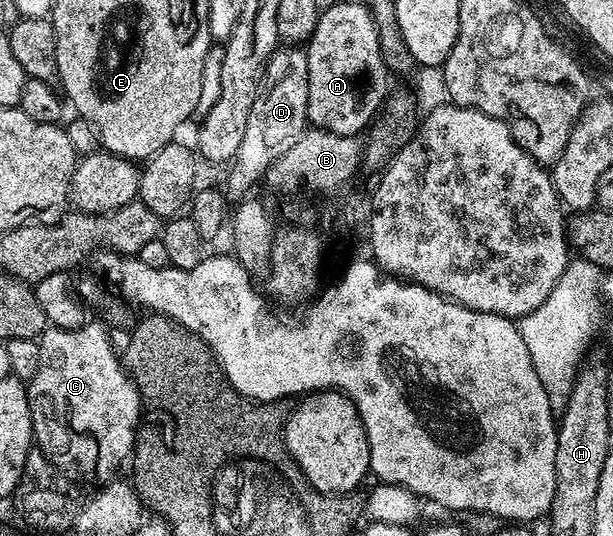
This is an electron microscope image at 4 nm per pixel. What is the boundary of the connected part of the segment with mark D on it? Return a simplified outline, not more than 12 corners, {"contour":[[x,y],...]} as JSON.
{"contour":[[277,49],[224,188],[245,197],[308,126],[305,51]]}

